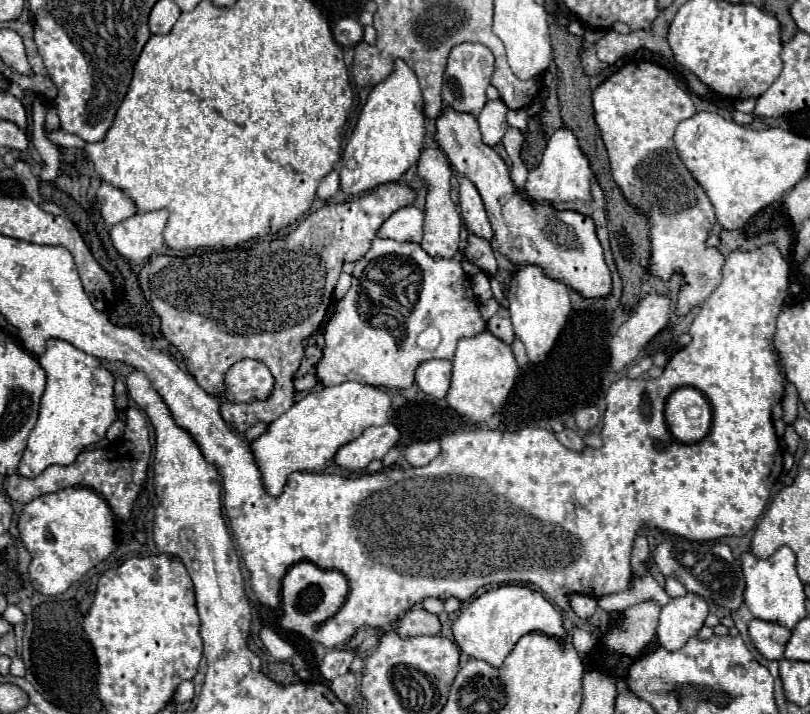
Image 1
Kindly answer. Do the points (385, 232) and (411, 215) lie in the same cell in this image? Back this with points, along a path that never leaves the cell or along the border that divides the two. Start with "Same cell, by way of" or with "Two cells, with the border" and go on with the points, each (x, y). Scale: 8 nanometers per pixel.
Same cell, by way of (391, 225)

